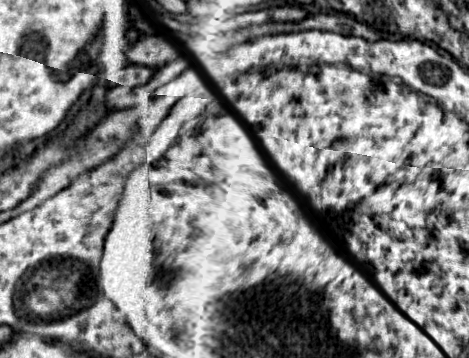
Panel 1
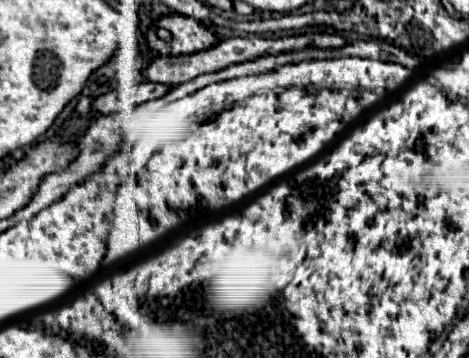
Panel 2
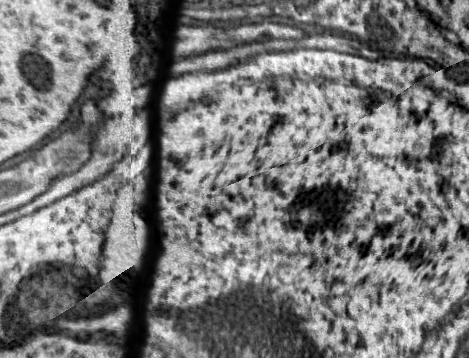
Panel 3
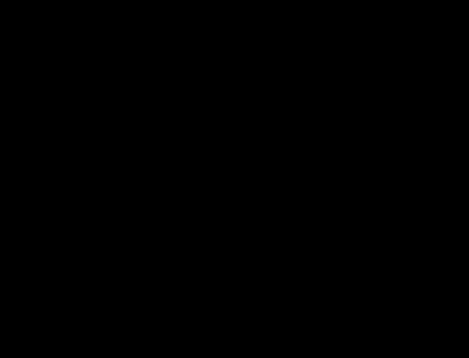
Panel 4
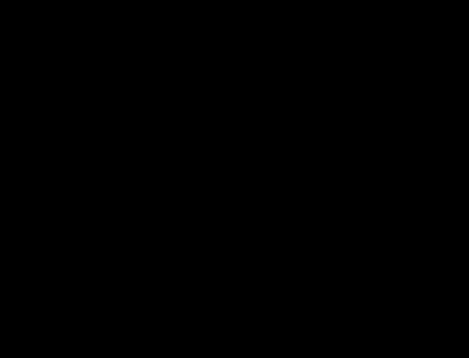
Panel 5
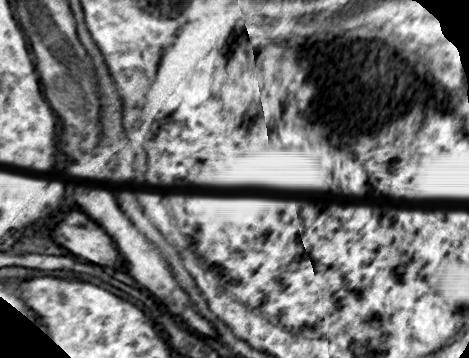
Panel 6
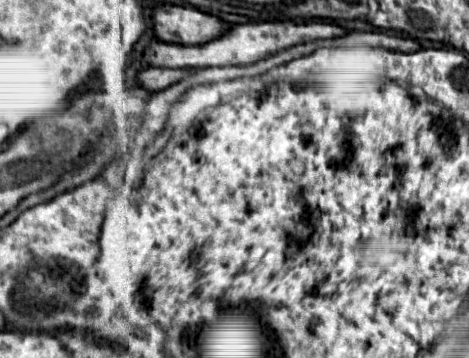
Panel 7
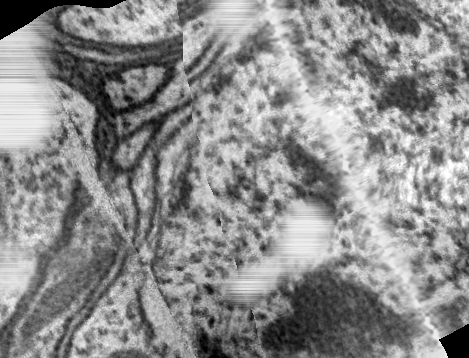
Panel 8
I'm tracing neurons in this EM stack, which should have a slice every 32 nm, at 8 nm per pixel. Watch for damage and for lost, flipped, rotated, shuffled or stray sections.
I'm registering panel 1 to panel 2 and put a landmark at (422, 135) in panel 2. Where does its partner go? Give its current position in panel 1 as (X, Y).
(414, 155)

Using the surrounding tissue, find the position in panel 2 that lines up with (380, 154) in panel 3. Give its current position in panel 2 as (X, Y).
(364, 147)

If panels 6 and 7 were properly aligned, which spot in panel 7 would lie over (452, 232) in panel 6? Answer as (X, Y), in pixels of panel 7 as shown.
(434, 278)

